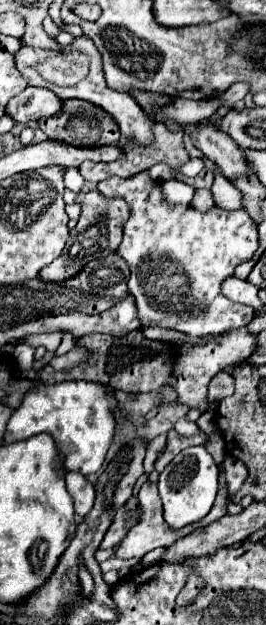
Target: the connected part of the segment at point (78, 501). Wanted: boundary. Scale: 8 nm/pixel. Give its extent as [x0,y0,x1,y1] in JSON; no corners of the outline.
[66,472,96,518]

